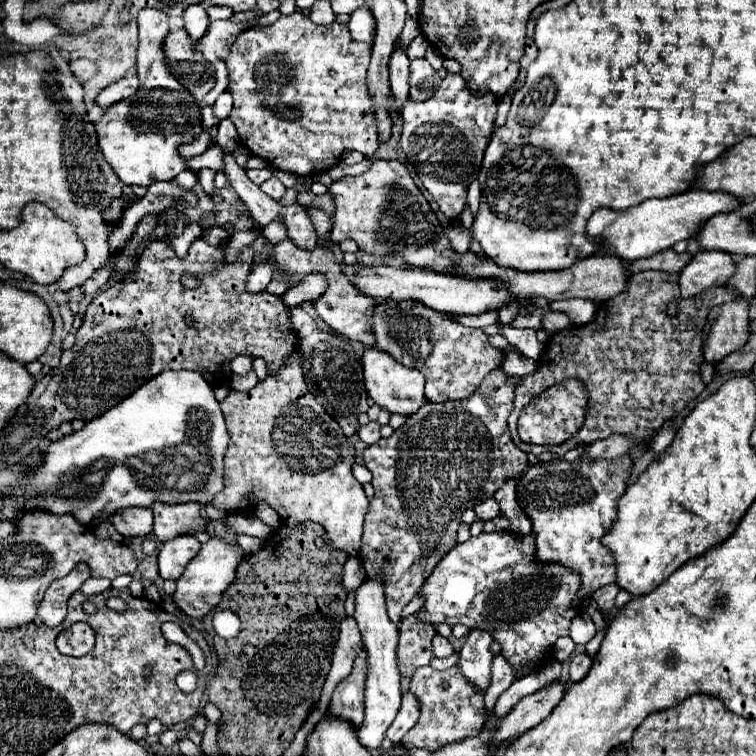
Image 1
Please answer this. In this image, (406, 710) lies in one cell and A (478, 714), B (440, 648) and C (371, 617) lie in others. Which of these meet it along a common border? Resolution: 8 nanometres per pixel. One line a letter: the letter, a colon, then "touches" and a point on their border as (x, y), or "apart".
A: touches (418, 716)
B: apart
C: touches (395, 715)

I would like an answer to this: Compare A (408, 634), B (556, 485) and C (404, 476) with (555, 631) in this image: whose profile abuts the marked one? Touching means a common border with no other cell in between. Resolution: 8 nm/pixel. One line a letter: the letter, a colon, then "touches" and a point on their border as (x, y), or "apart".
A: touches (423, 619)
B: touches (557, 562)
C: touches (435, 567)

